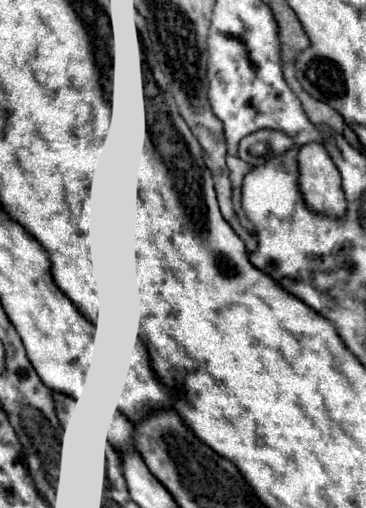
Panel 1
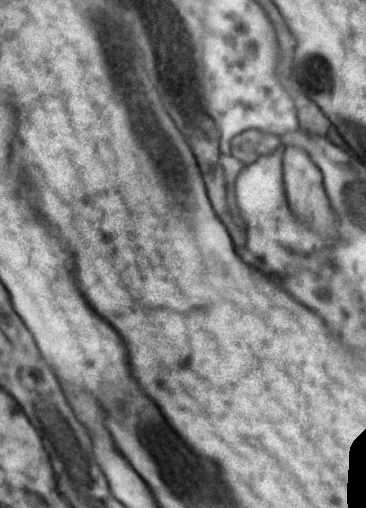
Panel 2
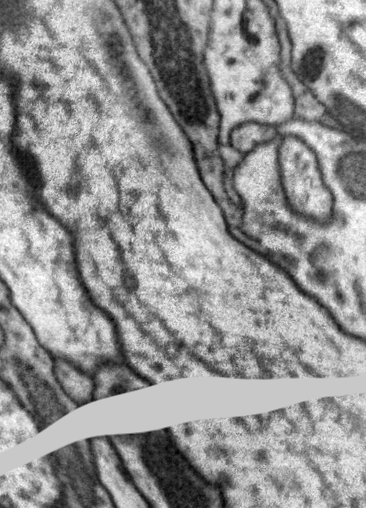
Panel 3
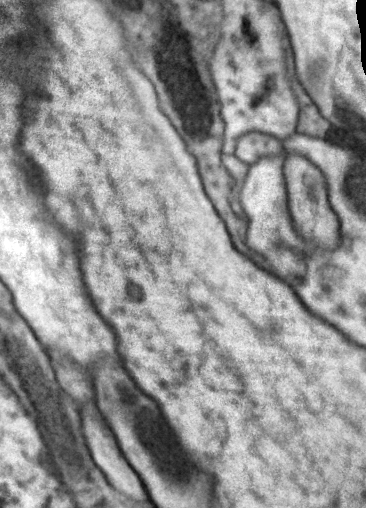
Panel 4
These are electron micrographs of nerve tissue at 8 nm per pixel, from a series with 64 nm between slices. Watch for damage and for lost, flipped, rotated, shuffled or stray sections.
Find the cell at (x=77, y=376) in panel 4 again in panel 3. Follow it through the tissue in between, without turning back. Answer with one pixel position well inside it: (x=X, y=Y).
(x=81, y=390)

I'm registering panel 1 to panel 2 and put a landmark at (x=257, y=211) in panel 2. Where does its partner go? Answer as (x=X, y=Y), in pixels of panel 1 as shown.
(x=268, y=213)

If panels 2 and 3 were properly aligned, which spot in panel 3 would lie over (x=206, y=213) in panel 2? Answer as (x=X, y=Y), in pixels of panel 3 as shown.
(x=201, y=197)

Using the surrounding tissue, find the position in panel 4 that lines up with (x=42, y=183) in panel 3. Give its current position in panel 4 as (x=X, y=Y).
(x=45, y=191)

